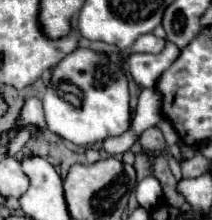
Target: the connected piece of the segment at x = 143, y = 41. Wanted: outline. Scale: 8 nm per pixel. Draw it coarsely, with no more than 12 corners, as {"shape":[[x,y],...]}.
{"shape":[[152,33],[142,35],[132,45],[132,51],[160,53],[166,39]]}

